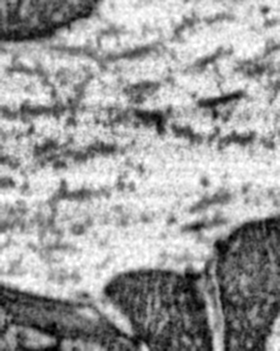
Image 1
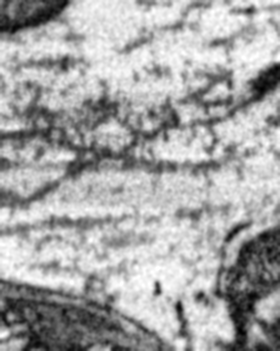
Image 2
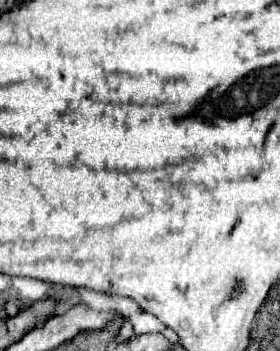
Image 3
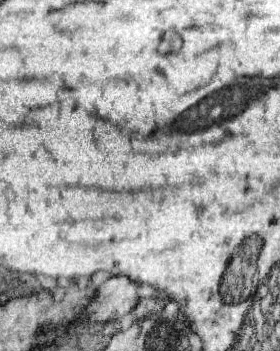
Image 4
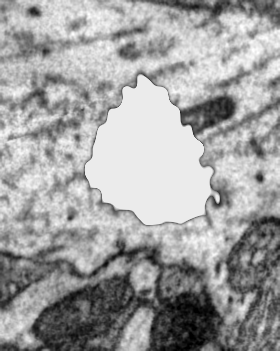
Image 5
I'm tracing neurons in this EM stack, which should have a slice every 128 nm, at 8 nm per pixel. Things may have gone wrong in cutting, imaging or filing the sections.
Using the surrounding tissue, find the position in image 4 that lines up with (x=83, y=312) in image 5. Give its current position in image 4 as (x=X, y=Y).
(x=75, y=315)

